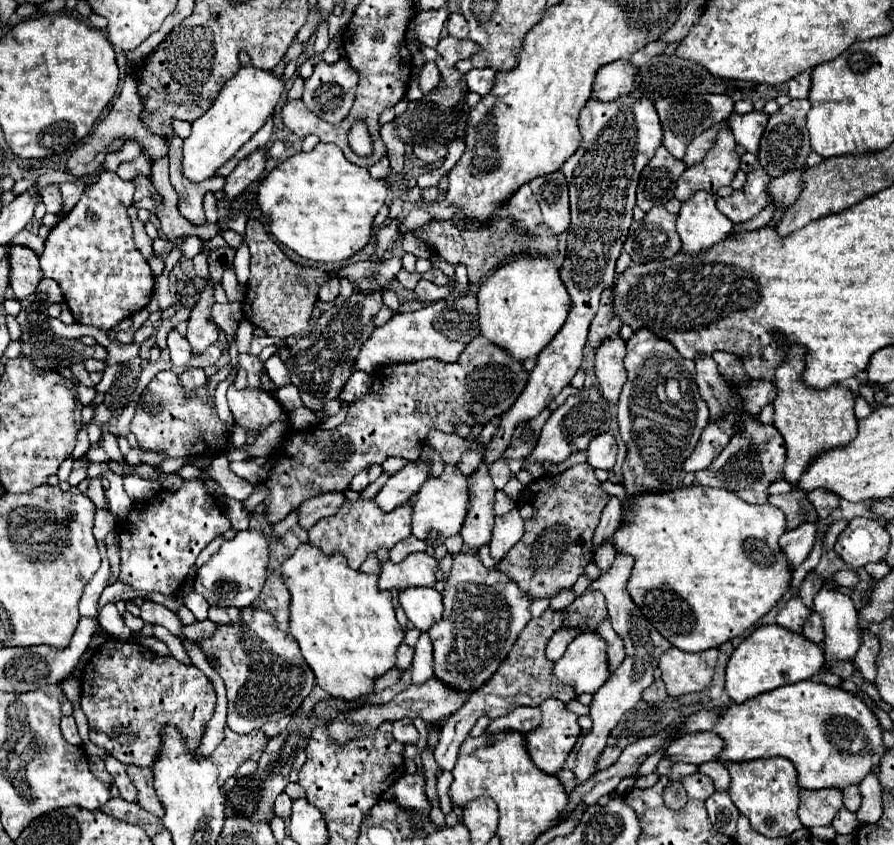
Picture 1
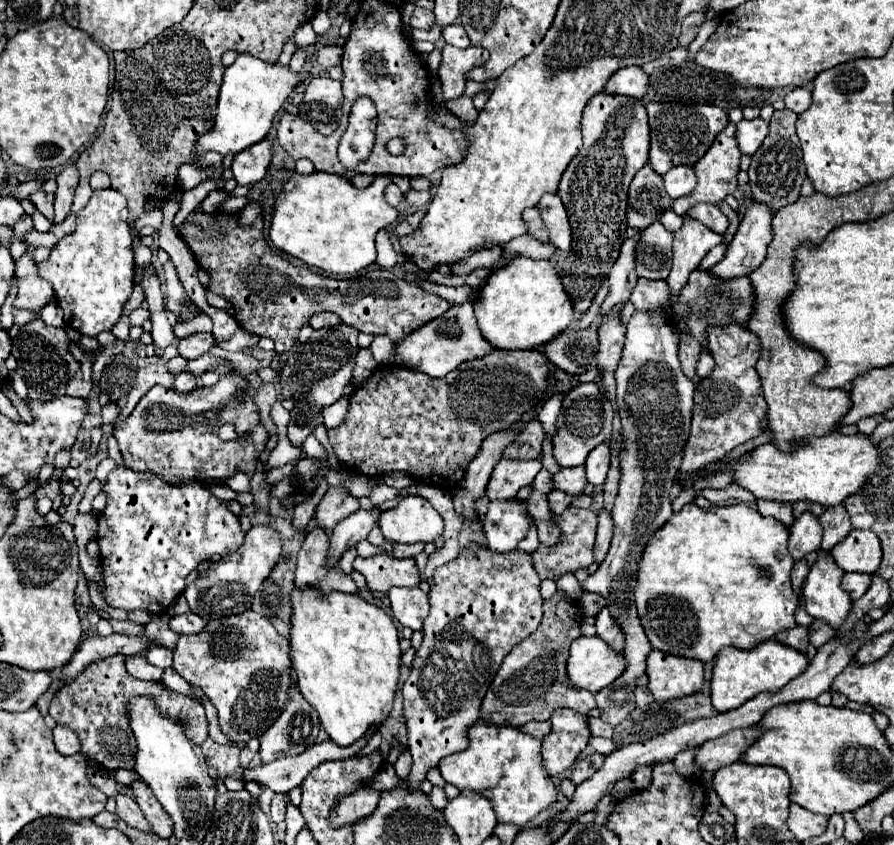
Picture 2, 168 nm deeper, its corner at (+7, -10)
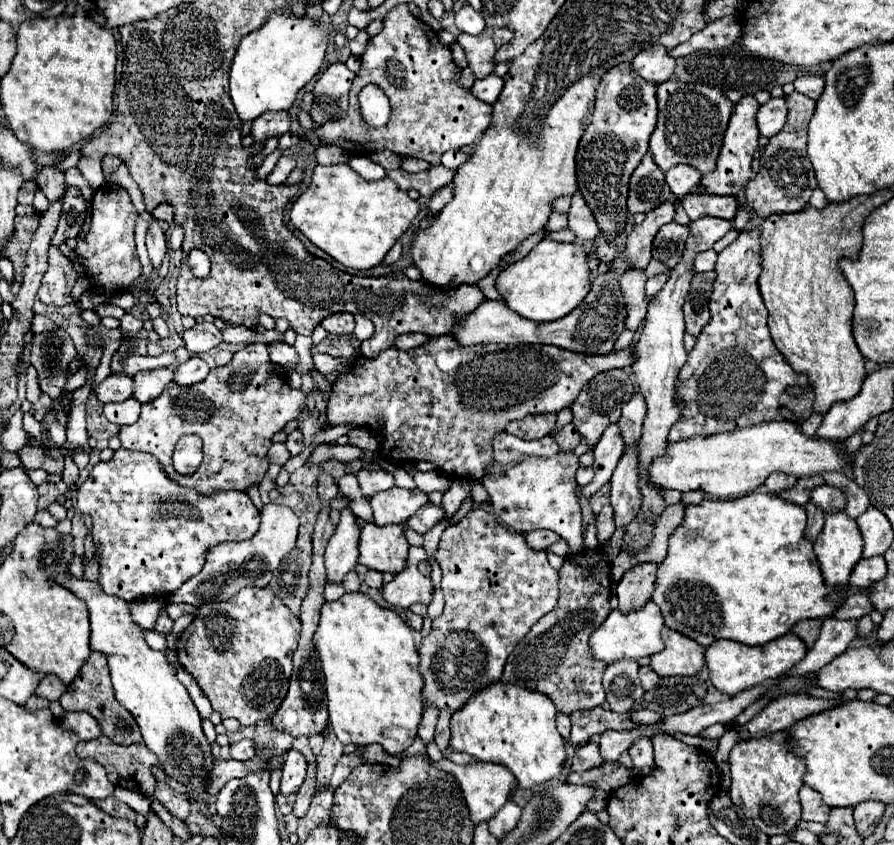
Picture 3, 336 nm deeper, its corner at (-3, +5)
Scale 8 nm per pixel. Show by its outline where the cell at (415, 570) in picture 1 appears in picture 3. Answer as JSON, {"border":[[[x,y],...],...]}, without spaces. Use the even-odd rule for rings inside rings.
{"border":[[[358,522],[362,528],[360,534],[360,558],[358,562],[364,564],[370,570],[376,572],[390,572],[390,574],[398,574],[406,570],[406,562],[408,562],[408,550],[410,544],[404,536],[404,528],[400,524],[396,526],[376,526],[376,524],[366,524],[366,522]]]}

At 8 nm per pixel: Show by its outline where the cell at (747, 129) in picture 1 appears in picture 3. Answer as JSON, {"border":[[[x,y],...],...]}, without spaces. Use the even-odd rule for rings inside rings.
{"border":[[[770,98],[766,104],[762,104],[758,108],[758,130],[760,136],[774,136],[782,130],[782,126],[786,124],[786,102],[782,98]]]}

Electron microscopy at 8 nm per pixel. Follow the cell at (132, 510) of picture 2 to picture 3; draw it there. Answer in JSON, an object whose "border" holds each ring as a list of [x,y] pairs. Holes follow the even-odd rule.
{"border":[[[118,448],[110,462],[100,462],[76,492],[76,508],[92,518],[94,542],[100,542],[100,586],[104,592],[120,596],[122,600],[138,600],[144,596],[168,598],[186,580],[196,576],[212,546],[228,540],[248,540],[258,532],[260,512],[246,492],[218,490],[214,494],[200,494],[170,480],[162,464],[144,452],[130,452]]]}

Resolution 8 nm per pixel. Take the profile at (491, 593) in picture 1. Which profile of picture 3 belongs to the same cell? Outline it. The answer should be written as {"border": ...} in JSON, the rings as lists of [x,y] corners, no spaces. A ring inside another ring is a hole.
{"border":[[[470,510],[456,526],[450,526],[444,530],[442,534],[442,540],[440,540],[440,546],[438,546],[438,552],[436,552],[436,560],[440,562],[440,568],[442,568],[442,592],[444,592],[444,600],[446,600],[446,606],[444,606],[444,612],[434,618],[432,622],[432,630],[430,634],[422,640],[418,652],[420,652],[420,674],[424,678],[424,688],[422,688],[422,698],[424,698],[424,706],[434,706],[438,710],[444,710],[448,708],[450,714],[458,712],[464,708],[464,704],[476,694],[480,692],[482,688],[486,686],[492,686],[500,680],[502,676],[502,668],[506,664],[506,658],[512,654],[512,650],[516,648],[516,644],[524,638],[524,634],[528,634],[528,630],[542,618],[546,616],[548,612],[552,612],[556,608],[556,602],[558,602],[558,570],[554,570],[548,560],[546,560],[546,554],[540,552],[540,550],[534,550],[528,546],[524,534],[520,532],[512,532],[508,528],[504,528],[492,514],[488,514],[486,510]]]}

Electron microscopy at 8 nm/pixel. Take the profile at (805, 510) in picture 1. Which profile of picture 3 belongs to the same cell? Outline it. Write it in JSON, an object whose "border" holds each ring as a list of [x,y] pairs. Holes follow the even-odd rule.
{"border":[[[772,474],[768,476],[768,480],[764,482],[764,486],[768,488],[770,494],[780,494],[784,490],[790,490],[796,486],[796,480],[792,480],[792,476],[784,476],[784,474]]]}

